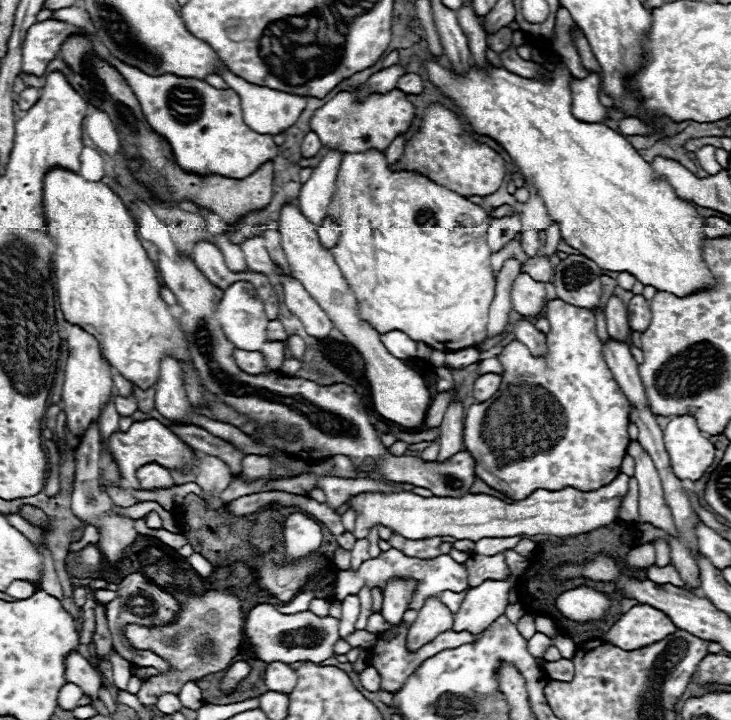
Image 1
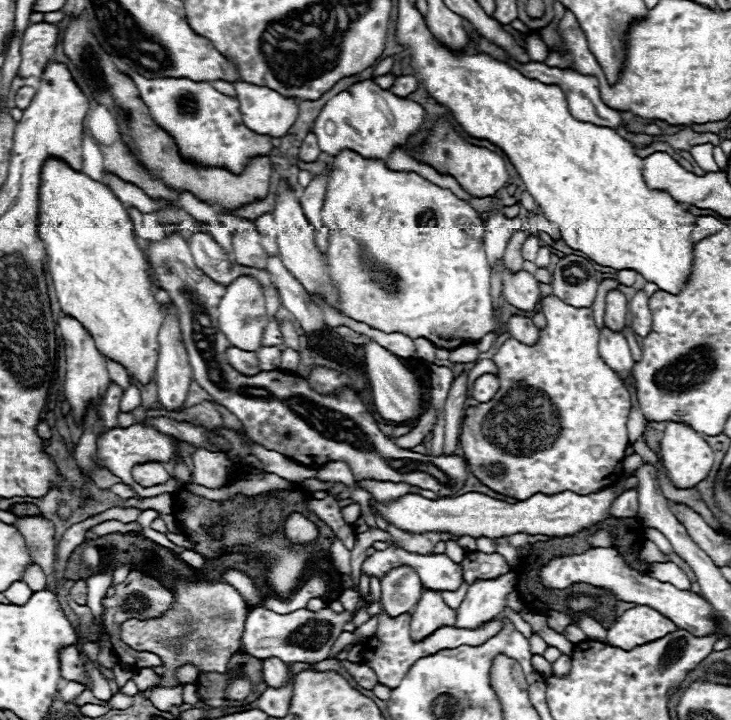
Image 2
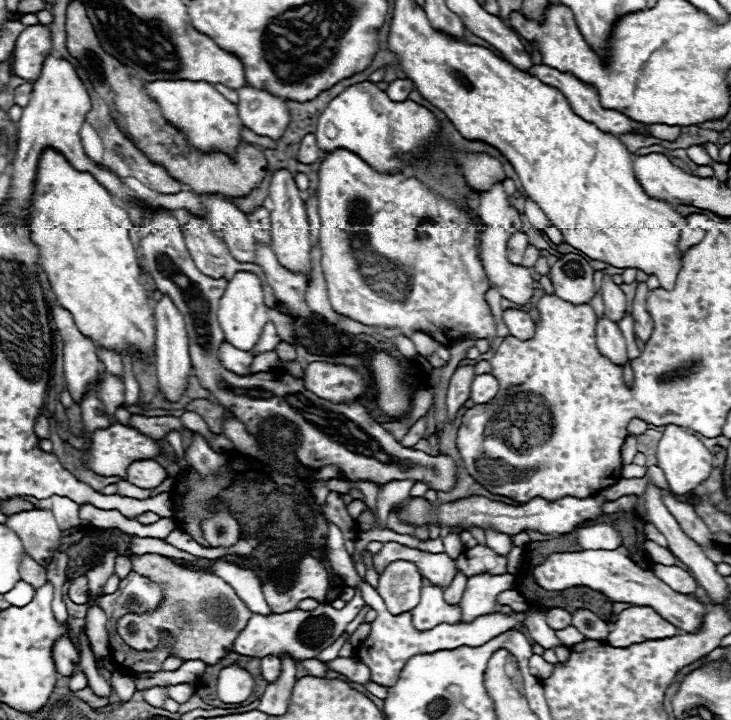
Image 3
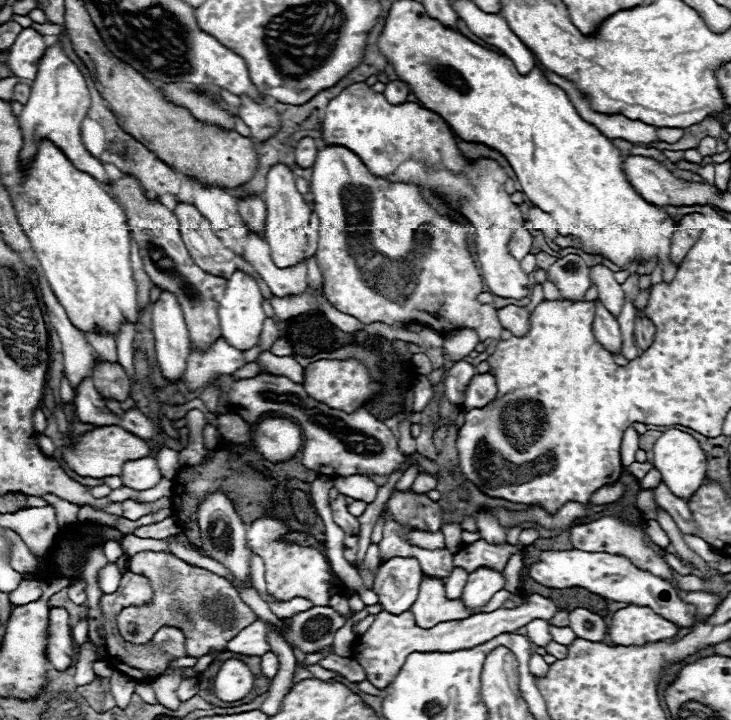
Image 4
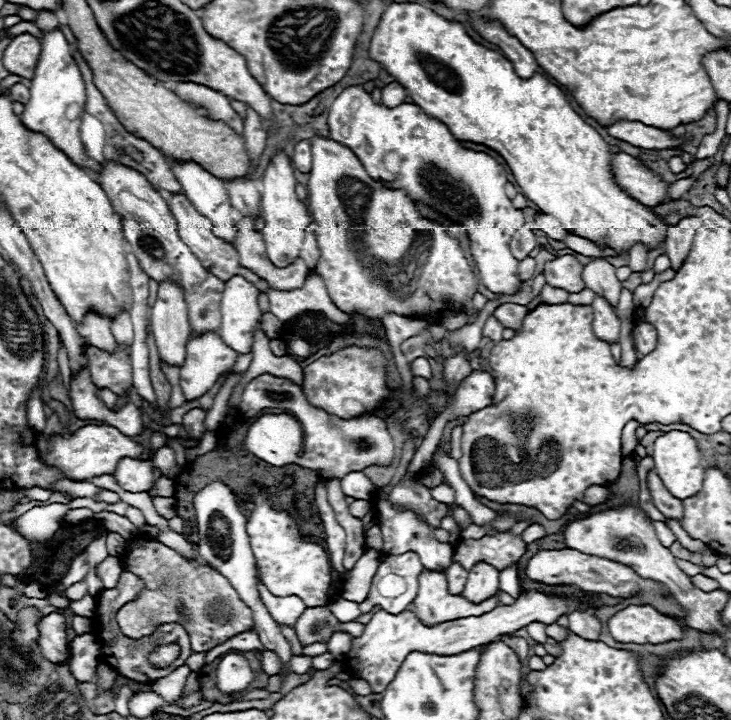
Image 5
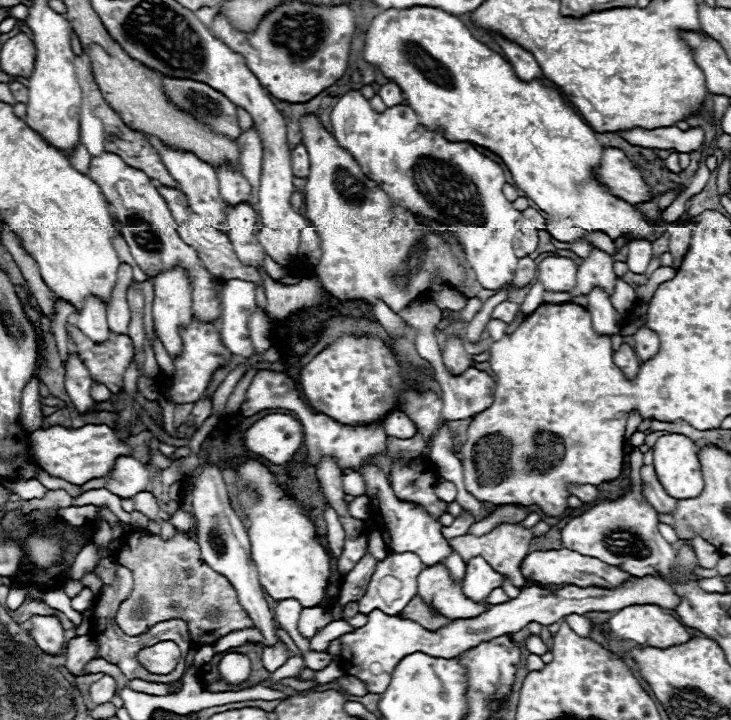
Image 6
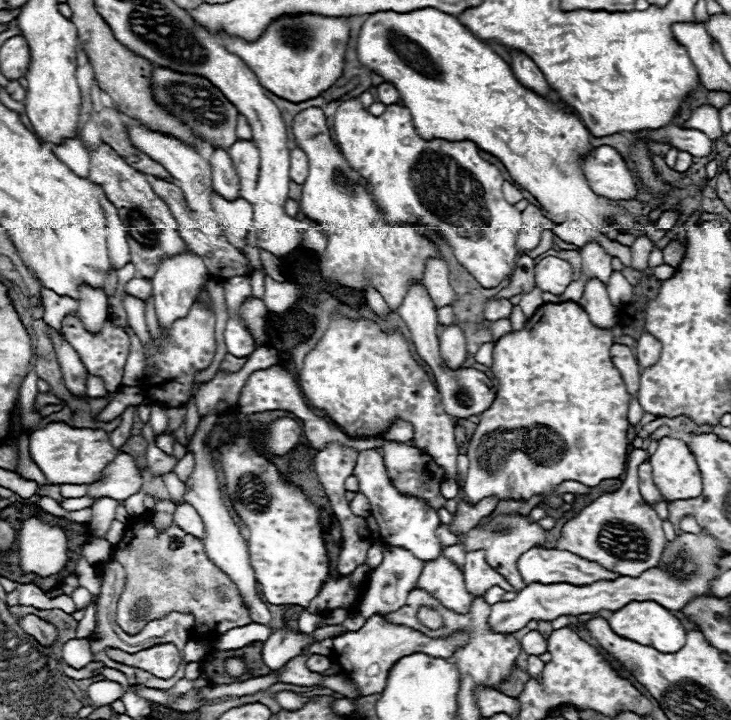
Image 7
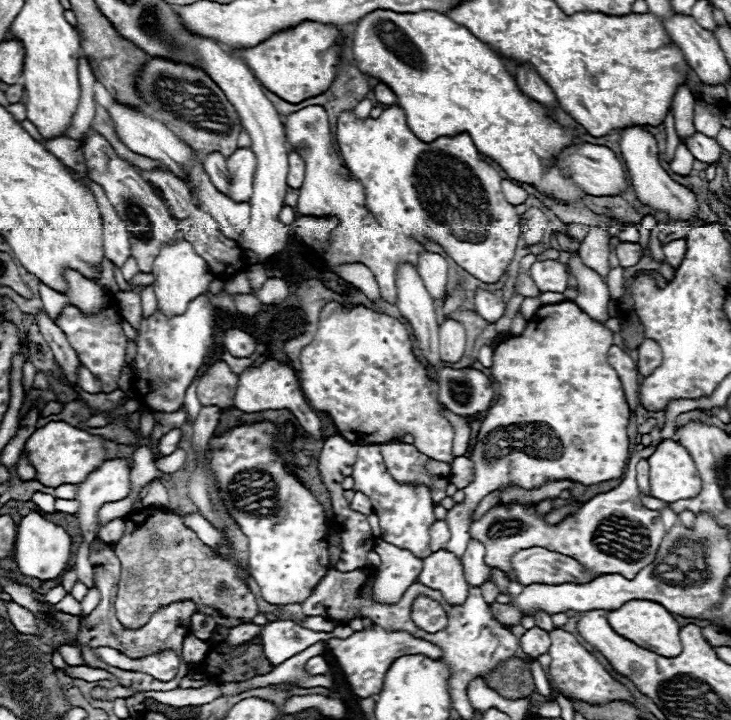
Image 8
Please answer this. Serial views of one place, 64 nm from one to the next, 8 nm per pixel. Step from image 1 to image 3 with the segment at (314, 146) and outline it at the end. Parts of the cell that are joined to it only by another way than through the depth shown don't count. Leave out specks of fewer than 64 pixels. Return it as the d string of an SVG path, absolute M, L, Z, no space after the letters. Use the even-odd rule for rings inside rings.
M306 134L300 142L300 150L298 150L298 162L302 164L312 164L320 158L320 148L316 142L314 134Z

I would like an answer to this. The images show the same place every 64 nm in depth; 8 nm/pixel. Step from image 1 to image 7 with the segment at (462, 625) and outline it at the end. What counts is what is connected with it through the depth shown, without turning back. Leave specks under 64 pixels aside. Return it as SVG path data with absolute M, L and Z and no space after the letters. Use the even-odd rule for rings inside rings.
M482 550L466 554L466 562L464 562L462 574L464 574L464 584L466 584L466 588L468 588L468 592L472 596L482 596L494 584L502 586L504 590L512 590L514 592L514 588L506 582L506 578L500 576L494 568L490 568L486 564Z

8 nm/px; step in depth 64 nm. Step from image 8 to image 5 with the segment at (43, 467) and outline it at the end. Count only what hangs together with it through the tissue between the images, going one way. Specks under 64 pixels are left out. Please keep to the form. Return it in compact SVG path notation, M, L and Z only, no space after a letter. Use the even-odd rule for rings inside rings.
M90 424L76 430L70 436L62 436L62 434L46 436L44 432L36 432L36 448L44 464L58 468L68 480L74 480L74 482L90 480L102 474L114 474L122 458L138 458L142 454L140 444L132 442L132 438L124 436L120 430L108 424L102 424L102 426Z

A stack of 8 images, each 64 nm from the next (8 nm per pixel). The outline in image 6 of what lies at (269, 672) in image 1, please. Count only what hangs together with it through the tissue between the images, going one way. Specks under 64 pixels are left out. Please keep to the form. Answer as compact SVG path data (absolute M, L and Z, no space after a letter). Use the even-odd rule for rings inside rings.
M284 642L262 648L262 664L264 664L264 668L268 672L278 670L288 658L290 658L290 650L288 650L288 646Z

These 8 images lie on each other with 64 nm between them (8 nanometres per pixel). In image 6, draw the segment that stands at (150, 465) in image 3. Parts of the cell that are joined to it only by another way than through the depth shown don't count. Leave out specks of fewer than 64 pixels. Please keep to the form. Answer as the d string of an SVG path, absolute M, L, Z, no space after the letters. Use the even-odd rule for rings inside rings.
M120 456L114 462L112 472L106 474L104 488L120 498L130 498L146 488L150 482L150 472L146 464L138 462L132 456Z

